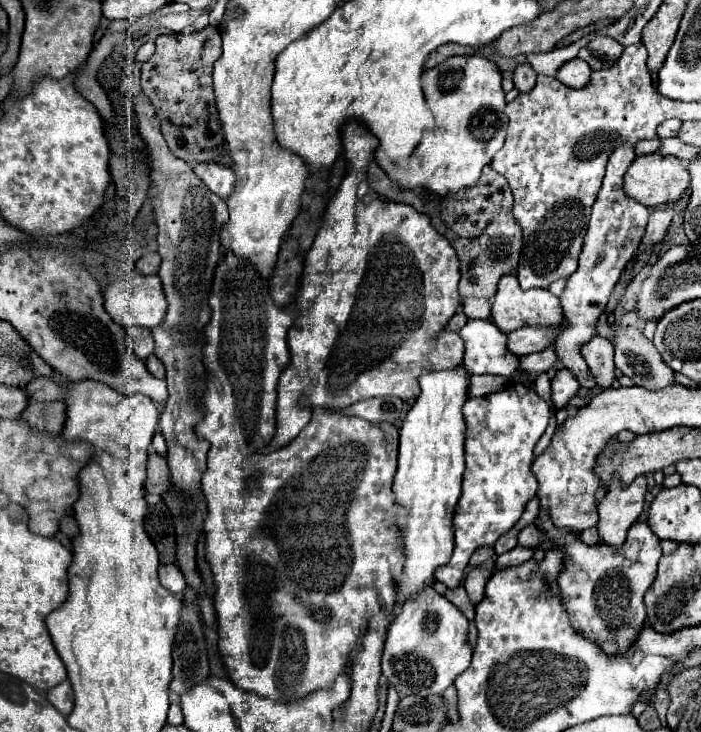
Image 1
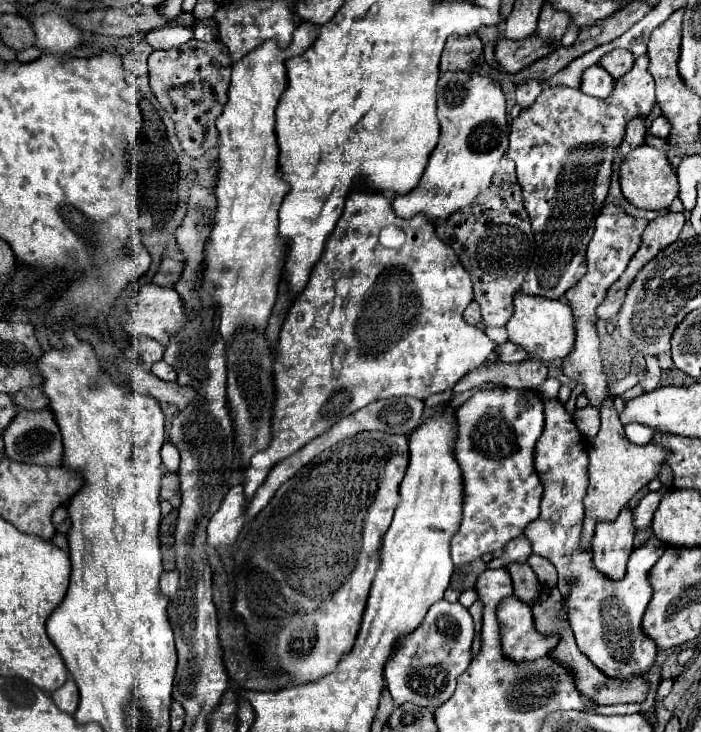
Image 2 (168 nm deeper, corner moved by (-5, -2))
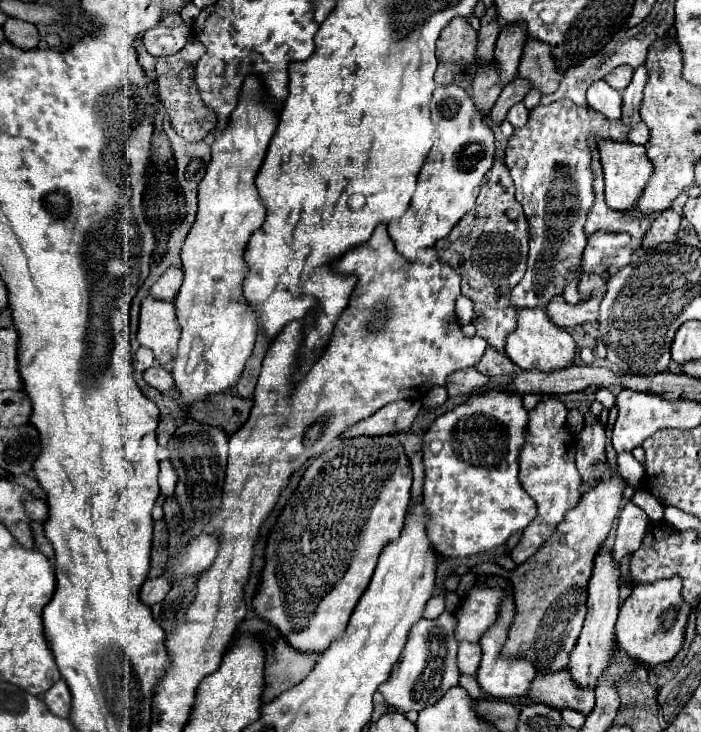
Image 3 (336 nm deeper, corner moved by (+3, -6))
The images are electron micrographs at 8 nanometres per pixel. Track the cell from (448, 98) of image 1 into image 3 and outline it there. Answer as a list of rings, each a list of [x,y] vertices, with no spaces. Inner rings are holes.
[[[438,85],[430,109],[438,133],[436,143],[420,169],[418,187],[408,211],[388,225],[388,235],[394,241],[396,251],[408,261],[416,259],[418,249],[434,247],[438,239],[444,239],[452,227],[472,211],[480,189],[488,181],[496,149],[492,129],[484,123],[484,117],[476,111],[464,89],[456,85]]]

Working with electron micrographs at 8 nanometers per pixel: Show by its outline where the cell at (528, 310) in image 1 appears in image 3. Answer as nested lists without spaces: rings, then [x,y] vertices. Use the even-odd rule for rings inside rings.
[[[524,309],[518,313],[518,327],[508,335],[506,341],[506,355],[516,363],[520,369],[536,369],[536,371],[558,371],[574,365],[576,343],[568,331],[554,325],[544,309]]]

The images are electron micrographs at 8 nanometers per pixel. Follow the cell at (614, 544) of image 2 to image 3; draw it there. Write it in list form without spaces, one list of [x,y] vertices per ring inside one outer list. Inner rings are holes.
[[[600,551],[596,557],[596,565],[594,565],[594,573],[592,579],[588,583],[588,613],[586,613],[586,621],[580,633],[580,639],[570,655],[570,675],[576,681],[576,685],[586,687],[586,689],[596,689],[598,679],[604,675],[612,653],[614,653],[614,623],[620,611],[618,605],[618,587],[620,587],[620,571],[614,567],[614,559],[612,553],[604,553]]]

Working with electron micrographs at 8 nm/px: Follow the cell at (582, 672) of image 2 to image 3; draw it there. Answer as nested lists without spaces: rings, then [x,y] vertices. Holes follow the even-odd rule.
[[[568,669],[558,673],[536,675],[524,699],[530,703],[544,703],[554,709],[574,709],[582,715],[588,715],[596,701],[595,693],[590,689],[580,689],[572,681]]]

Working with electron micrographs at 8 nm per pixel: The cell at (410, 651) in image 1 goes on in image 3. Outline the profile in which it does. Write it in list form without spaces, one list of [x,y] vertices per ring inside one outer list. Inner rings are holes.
[[[444,611],[438,619],[418,619],[406,639],[406,645],[400,653],[400,659],[393,667],[390,677],[384,681],[378,691],[400,713],[422,711],[424,707],[436,703],[448,689],[458,685],[458,669],[456,669],[456,651],[458,641],[454,639],[456,619],[452,613]]]

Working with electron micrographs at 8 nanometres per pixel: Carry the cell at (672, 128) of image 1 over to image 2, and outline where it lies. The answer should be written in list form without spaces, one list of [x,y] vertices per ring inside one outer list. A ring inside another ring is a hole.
[[[662,115],[660,117],[656,117],[652,123],[650,123],[650,127],[648,127],[648,131],[654,135],[654,137],[662,137],[662,139],[666,139],[668,135],[670,135],[670,123],[668,123],[668,119],[664,119]]]

